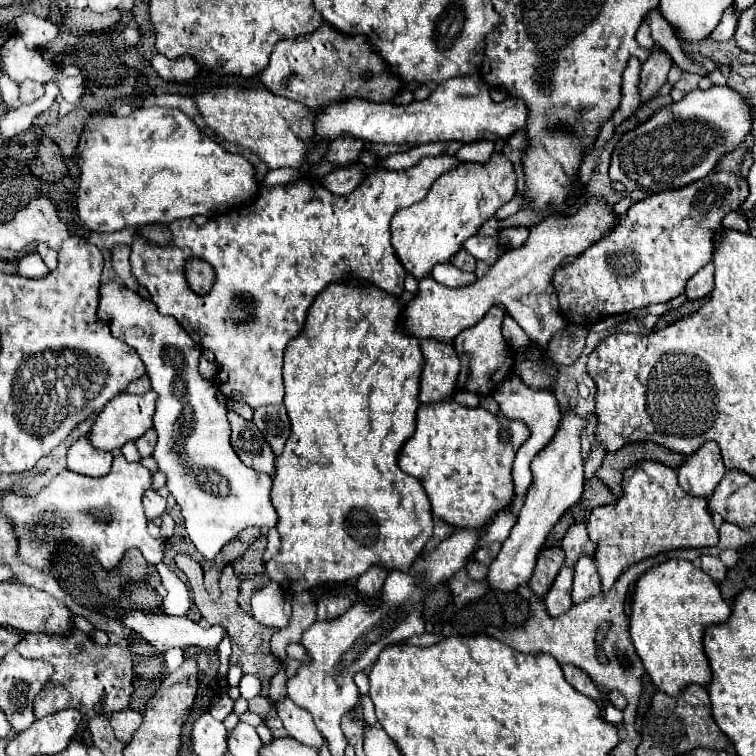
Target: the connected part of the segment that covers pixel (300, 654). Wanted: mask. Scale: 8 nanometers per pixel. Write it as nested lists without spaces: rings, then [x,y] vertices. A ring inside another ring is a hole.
[[[299,643],[289,644],[286,648],[286,655],[301,662],[308,662],[311,659],[305,648]]]

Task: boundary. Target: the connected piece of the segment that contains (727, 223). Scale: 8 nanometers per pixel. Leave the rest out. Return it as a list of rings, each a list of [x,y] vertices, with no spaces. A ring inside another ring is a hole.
[[[731,212],[723,218],[723,226],[725,228],[745,228],[745,232],[749,232],[749,224],[745,218],[741,218],[741,214],[737,212]]]

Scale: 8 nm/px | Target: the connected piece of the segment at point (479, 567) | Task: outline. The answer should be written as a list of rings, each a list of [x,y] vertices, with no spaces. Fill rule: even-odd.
[[[469,558],[469,562],[465,564],[465,570],[467,570],[467,576],[471,580],[483,580],[485,578],[485,572],[487,572],[487,566],[477,562],[475,558]]]

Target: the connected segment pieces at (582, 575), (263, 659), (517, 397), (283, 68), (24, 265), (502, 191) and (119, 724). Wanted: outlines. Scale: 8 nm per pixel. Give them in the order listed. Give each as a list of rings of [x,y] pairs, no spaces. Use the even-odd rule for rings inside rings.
[[[581,556],[577,566],[575,566],[575,576],[573,576],[573,592],[571,592],[571,600],[573,604],[585,602],[587,598],[593,598],[601,592],[601,580],[595,568],[593,558]]]
[[[225,566],[223,572],[221,572],[221,596],[219,600],[211,600],[209,598],[209,610],[201,610],[201,616],[209,622],[209,624],[221,624],[227,628],[227,634],[231,636],[233,640],[233,654],[231,654],[231,664],[233,666],[239,666],[245,674],[255,674],[261,684],[263,684],[263,690],[261,690],[261,696],[267,696],[267,690],[269,690],[269,682],[271,678],[279,672],[279,660],[271,654],[269,650],[269,640],[275,632],[275,628],[269,628],[269,626],[263,626],[259,624],[249,612],[241,610],[239,602],[237,602],[237,594],[239,594],[239,578],[235,576],[233,572],[233,566]]]
[[[511,372],[493,392],[493,398],[499,402],[501,406],[501,412],[507,416],[507,418],[519,418],[523,420],[529,430],[531,430],[531,438],[519,448],[517,456],[515,456],[515,464],[513,464],[513,484],[515,484],[515,494],[525,494],[531,486],[531,470],[529,470],[529,464],[531,460],[535,458],[535,454],[555,436],[557,432],[557,426],[559,426],[559,420],[561,420],[561,412],[559,412],[559,402],[555,398],[555,394],[551,390],[537,390],[537,388],[531,388],[527,384],[523,384],[521,378]]]
[[[323,22],[309,38],[279,42],[275,46],[275,54],[271,54],[271,64],[261,72],[261,82],[273,94],[301,102],[311,110],[319,110],[319,106],[329,106],[331,102],[343,102],[343,98],[367,98],[369,102],[391,102],[393,96],[401,90],[401,80],[395,74],[389,74],[385,62],[375,52],[369,50],[367,38],[363,36],[349,38],[333,30],[327,22]]]
[[[37,252],[33,254],[25,254],[19,258],[19,274],[21,276],[29,276],[29,278],[41,278],[45,276],[49,270],[47,266],[43,264],[41,256]]]
[[[493,154],[487,164],[465,162],[439,176],[421,202],[399,210],[391,220],[391,246],[395,246],[395,254],[405,272],[421,280],[431,276],[435,264],[451,262],[463,248],[463,242],[475,236],[481,224],[517,194],[515,180],[513,164],[503,154]]]
[[[129,708],[111,714],[111,728],[113,728],[117,740],[121,740],[125,744],[131,740],[133,732],[141,726],[141,722],[143,722],[143,716],[135,710],[129,710]]]

